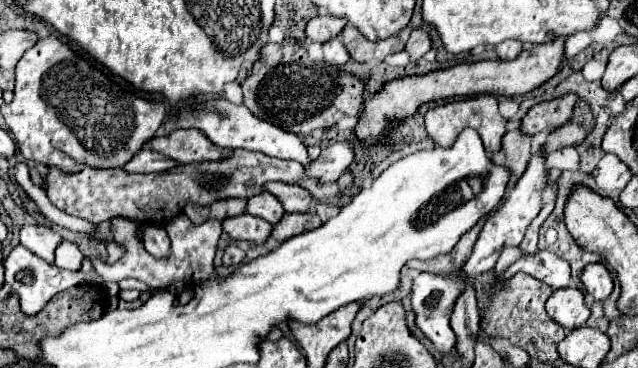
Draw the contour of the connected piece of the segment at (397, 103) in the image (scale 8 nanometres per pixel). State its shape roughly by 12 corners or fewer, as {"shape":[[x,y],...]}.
{"shape":[[564,39],[514,61],[398,77],[364,101],[364,149],[428,101],[524,95],[554,77]]}

